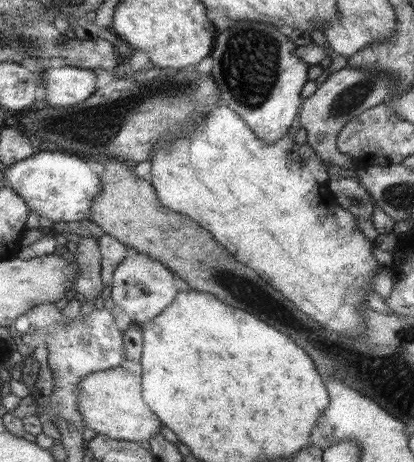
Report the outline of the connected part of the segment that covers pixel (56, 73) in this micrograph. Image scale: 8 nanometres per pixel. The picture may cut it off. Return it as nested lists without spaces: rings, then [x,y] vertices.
[[[60,66],[44,72],[45,92],[42,94],[48,106],[67,107],[81,103],[94,94],[95,74],[77,67]]]

